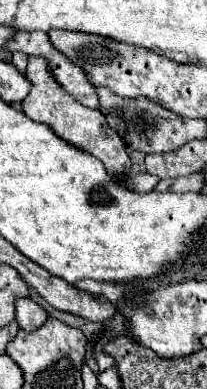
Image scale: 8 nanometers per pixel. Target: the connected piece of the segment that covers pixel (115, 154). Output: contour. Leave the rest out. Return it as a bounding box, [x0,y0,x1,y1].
[22,57,132,177]

